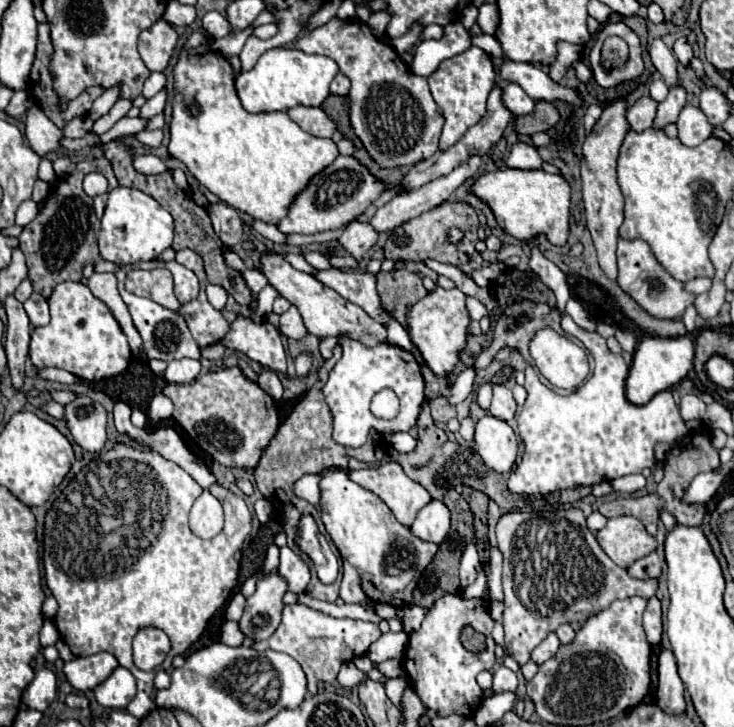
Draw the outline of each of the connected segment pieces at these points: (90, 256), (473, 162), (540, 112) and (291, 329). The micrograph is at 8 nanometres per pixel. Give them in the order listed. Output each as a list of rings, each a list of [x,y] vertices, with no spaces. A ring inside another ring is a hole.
[[[95,158],[95,160],[85,160],[75,166],[75,172],[61,178],[57,188],[51,190],[51,194],[45,200],[45,208],[39,212],[39,216],[23,228],[19,236],[19,248],[27,258],[27,268],[29,268],[29,280],[33,284],[33,290],[41,294],[43,298],[49,298],[53,288],[61,282],[73,280],[81,282],[83,280],[83,268],[95,260],[99,260],[99,250],[97,250],[97,232],[103,216],[103,208],[107,204],[107,194],[89,198],[83,188],[81,188],[81,178],[89,172],[99,172],[105,174],[109,180],[109,188],[117,186],[117,180],[113,176],[111,162],[107,158]]]
[[[473,154],[473,158],[467,158],[467,160],[465,160],[461,166],[457,166],[451,174],[447,174],[447,176],[441,176],[441,178],[437,178],[437,180],[427,182],[425,186],[421,186],[421,188],[419,188],[419,190],[415,190],[415,192],[407,192],[407,194],[399,194],[399,196],[395,196],[389,204],[385,204],[383,208],[379,208],[379,210],[377,210],[377,214],[371,218],[373,228],[375,228],[377,232],[393,230],[393,228],[397,228],[397,226],[401,226],[401,224],[409,222],[411,218],[415,218],[415,216],[423,214],[423,212],[433,210],[435,206],[443,204],[443,202],[449,198],[449,194],[451,194],[453,190],[457,190],[463,182],[467,182],[469,178],[473,178],[473,176],[477,174],[477,170],[479,170],[479,166],[481,166],[481,160],[483,160],[483,156],[481,156],[481,154]]]
[[[537,100],[535,110],[531,114],[515,118],[515,130],[517,130],[517,134],[531,136],[535,132],[549,130],[557,120],[559,120],[559,112],[557,112],[555,104],[545,102],[545,100]]]
[[[291,306],[285,314],[281,314],[279,330],[287,338],[295,338],[295,340],[301,340],[307,334],[307,328],[303,324],[303,318],[301,318],[301,314],[299,314],[299,310],[295,306]]]

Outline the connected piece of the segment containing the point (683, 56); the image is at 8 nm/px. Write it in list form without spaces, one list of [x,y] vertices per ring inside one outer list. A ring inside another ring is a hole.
[[[679,38],[675,44],[673,44],[673,52],[675,52],[675,56],[677,56],[677,60],[681,62],[681,64],[689,64],[691,62],[691,58],[693,58],[693,46],[687,42],[687,38]]]

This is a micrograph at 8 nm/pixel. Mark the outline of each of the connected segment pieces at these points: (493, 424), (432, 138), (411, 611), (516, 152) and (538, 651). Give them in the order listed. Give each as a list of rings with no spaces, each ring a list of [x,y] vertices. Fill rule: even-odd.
[[[485,414],[475,426],[475,444],[483,462],[495,472],[505,474],[513,468],[517,458],[517,436],[507,422]]]
[[[335,16],[323,26],[301,36],[297,40],[297,48],[305,54],[325,54],[333,58],[339,64],[339,70],[351,80],[351,126],[363,142],[363,148],[381,168],[411,166],[439,150],[439,136],[445,118],[429,92],[427,78],[413,74],[393,46],[373,36],[365,22],[341,22]]]
[[[409,605],[405,610],[405,618],[403,618],[403,628],[405,632],[414,632],[420,628],[423,616],[427,614],[427,608],[421,608],[418,605]]]
[[[519,142],[511,148],[511,156],[509,156],[507,166],[521,168],[521,170],[541,170],[543,160],[541,160],[539,152],[533,146]]]
[[[549,634],[537,648],[533,648],[533,652],[531,652],[531,660],[535,662],[535,664],[543,664],[543,662],[547,662],[549,658],[553,658],[555,654],[557,654],[557,650],[559,650],[559,638],[557,638],[557,634]]]

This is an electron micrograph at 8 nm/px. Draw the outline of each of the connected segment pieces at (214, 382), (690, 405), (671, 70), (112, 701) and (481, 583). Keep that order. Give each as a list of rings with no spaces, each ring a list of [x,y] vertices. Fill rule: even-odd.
[[[223,368],[197,378],[193,384],[167,384],[163,394],[171,398],[175,422],[221,466],[253,470],[279,426],[273,398],[247,380],[241,370]]]
[[[687,394],[679,400],[679,410],[681,410],[681,418],[685,422],[689,420],[703,420],[705,416],[705,402],[699,396]]]
[[[655,38],[649,44],[649,56],[651,56],[653,66],[661,72],[667,86],[675,86],[677,84],[677,60],[673,52],[663,44],[661,38]]]
[[[119,666],[105,682],[95,686],[93,694],[105,708],[125,708],[135,698],[135,678],[129,670]]]
[[[481,572],[479,578],[463,590],[463,594],[465,594],[465,598],[481,598],[485,594],[485,574]]]

